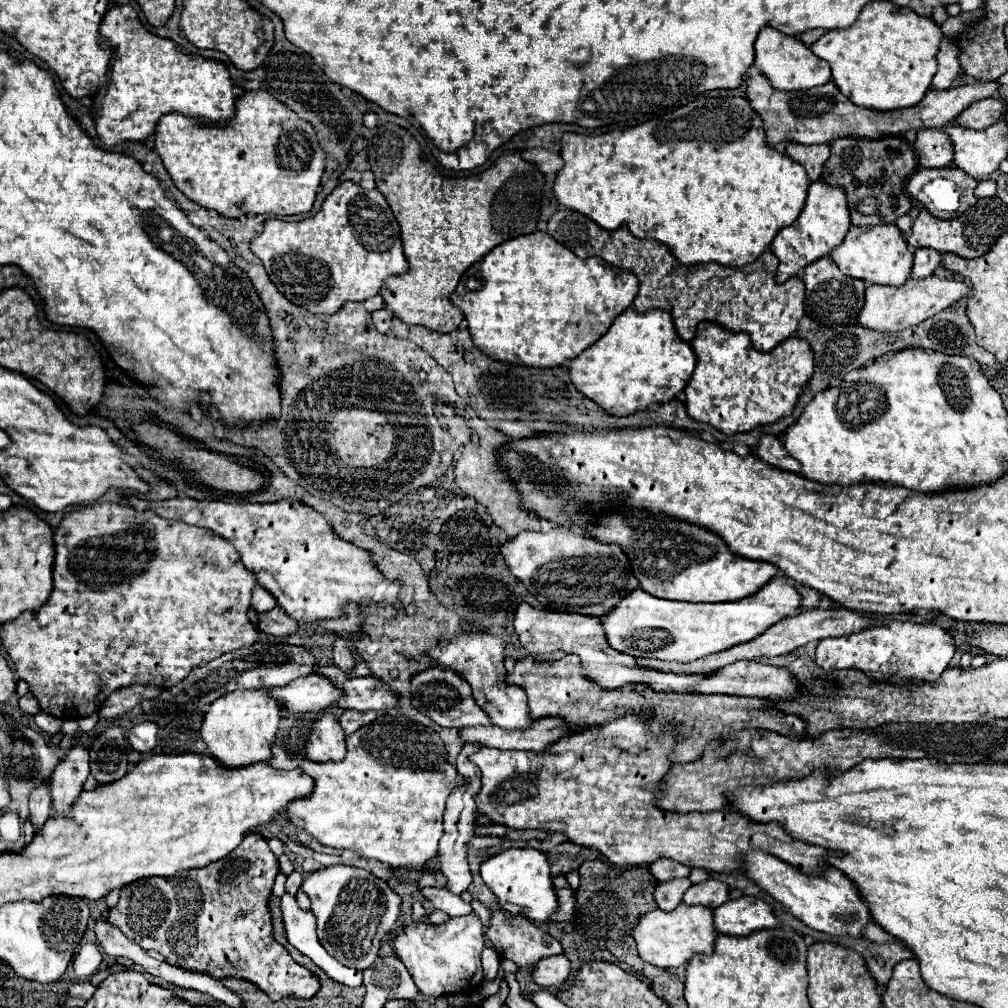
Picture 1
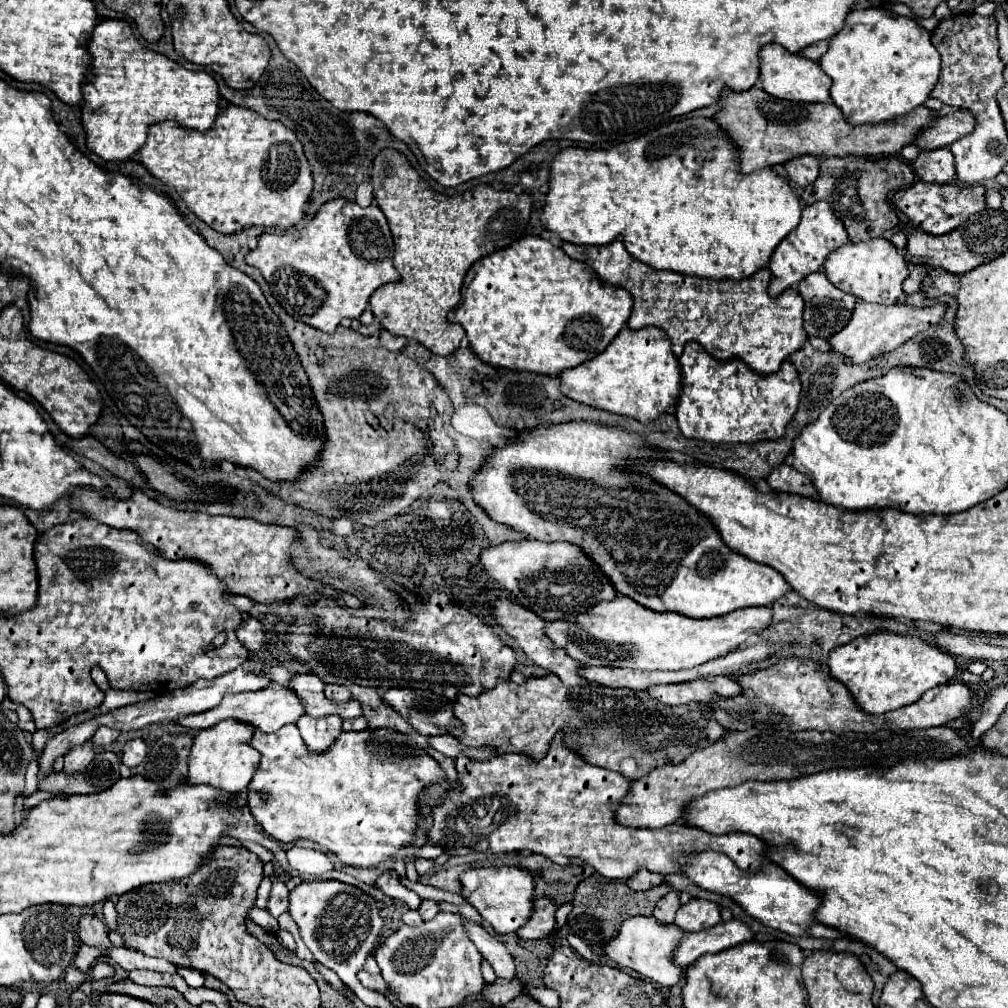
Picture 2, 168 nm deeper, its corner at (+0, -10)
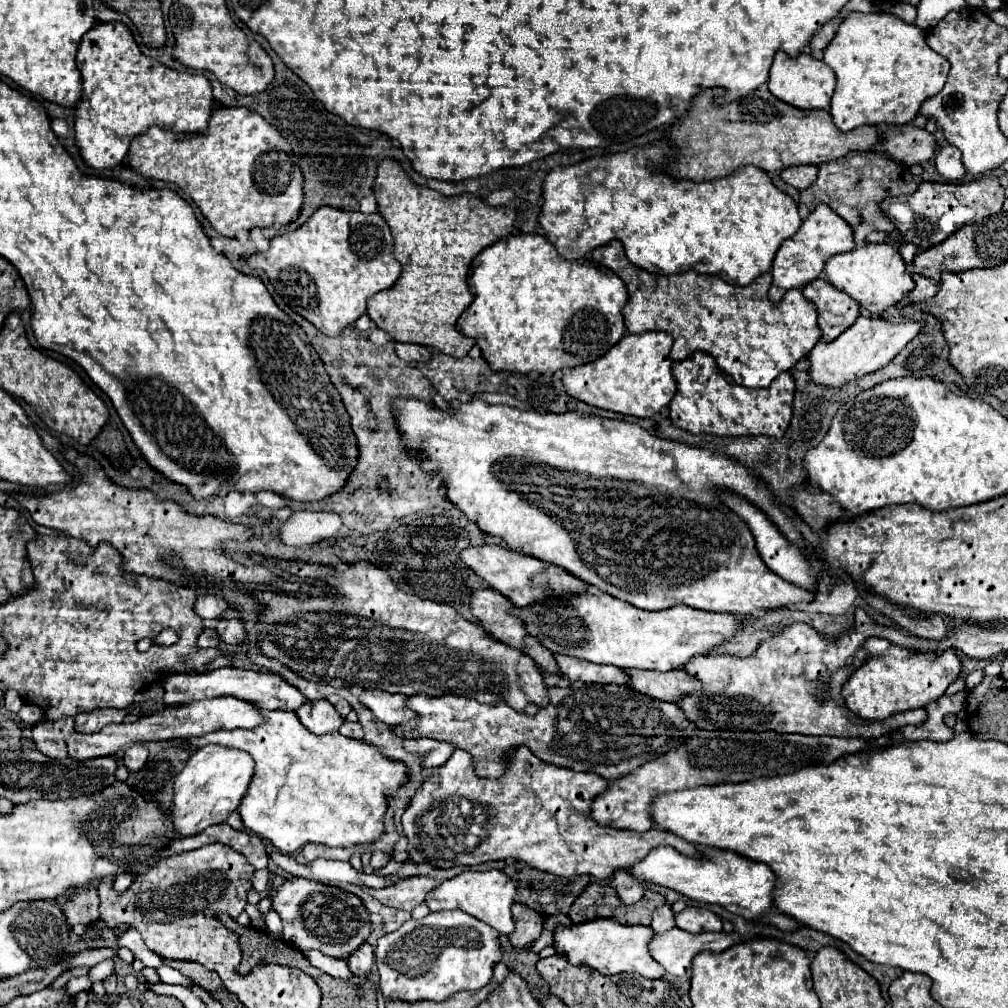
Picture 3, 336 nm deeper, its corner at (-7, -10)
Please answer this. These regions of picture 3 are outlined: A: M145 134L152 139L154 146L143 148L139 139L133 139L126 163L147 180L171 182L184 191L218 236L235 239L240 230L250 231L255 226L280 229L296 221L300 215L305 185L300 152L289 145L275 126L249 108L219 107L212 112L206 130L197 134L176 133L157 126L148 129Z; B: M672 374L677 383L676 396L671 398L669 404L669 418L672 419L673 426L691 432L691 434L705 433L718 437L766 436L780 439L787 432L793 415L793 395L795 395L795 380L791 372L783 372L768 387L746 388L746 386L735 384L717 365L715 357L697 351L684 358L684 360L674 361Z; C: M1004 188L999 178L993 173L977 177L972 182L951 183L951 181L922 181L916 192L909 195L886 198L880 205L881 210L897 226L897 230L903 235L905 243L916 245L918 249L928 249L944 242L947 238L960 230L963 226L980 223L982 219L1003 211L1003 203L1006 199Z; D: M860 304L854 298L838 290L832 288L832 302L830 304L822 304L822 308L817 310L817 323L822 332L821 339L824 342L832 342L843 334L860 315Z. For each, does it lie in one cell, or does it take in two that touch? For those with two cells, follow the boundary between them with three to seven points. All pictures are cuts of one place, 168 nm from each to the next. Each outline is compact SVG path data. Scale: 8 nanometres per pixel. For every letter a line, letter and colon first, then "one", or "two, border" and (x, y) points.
A: one
B: one
C: one
D: one

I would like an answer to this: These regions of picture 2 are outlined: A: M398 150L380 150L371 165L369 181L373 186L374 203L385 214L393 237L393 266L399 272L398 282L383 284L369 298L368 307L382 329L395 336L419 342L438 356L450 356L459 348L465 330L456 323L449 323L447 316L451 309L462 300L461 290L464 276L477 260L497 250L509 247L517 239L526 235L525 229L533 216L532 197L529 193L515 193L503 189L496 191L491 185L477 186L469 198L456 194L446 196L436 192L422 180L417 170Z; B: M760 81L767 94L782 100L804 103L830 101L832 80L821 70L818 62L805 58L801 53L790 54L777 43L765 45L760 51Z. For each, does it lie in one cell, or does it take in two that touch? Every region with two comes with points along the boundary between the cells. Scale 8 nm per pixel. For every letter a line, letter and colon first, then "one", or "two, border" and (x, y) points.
A: one
B: one

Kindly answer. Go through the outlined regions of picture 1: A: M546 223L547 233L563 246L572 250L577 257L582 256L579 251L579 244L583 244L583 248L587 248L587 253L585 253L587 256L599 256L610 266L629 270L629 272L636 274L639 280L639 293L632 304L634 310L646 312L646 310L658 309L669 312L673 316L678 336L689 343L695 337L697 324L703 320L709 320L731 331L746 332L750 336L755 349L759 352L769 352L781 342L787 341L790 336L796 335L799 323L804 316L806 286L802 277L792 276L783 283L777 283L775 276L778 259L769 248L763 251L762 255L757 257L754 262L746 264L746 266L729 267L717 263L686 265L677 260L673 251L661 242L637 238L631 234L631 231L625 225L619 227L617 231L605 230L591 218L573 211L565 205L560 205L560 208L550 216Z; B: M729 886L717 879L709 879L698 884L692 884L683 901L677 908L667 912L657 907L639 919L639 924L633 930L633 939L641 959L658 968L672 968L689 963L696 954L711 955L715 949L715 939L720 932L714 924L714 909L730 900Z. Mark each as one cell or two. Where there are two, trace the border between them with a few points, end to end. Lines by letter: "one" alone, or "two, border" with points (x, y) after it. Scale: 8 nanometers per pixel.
A: one
B: two, border (682, 903), (700, 904), (713, 909)

